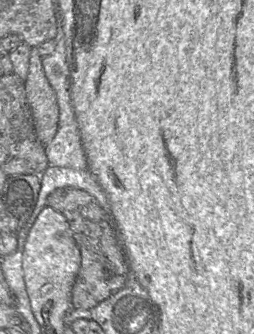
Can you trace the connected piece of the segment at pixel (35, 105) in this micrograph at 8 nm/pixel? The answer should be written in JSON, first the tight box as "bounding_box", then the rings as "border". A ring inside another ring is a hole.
{"bounding_box":[24,47,59,146],"border":[[[31,47],[28,74],[24,80],[36,135],[45,146],[54,137],[59,121],[59,106],[55,90],[50,85],[36,47]]]}

